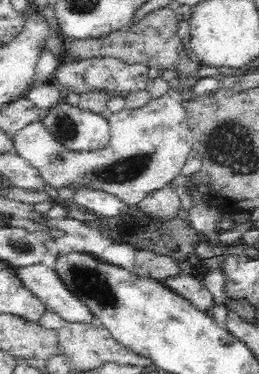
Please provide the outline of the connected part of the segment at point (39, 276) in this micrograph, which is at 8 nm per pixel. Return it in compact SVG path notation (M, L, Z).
M42 263L16 270L25 287L45 303L46 311L49 313L57 314L67 322L81 324L95 322L93 318L96 312L77 296L73 296L55 270Z

